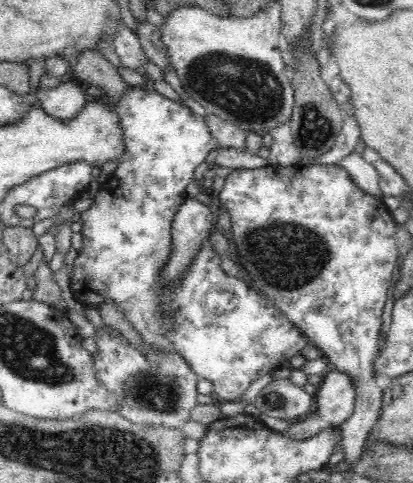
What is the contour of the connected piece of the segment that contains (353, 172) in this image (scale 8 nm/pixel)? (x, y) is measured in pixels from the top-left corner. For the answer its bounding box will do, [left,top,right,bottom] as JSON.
[339,151,384,199]

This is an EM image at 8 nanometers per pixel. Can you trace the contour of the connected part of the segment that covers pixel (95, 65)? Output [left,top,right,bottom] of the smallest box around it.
[69,48,131,103]

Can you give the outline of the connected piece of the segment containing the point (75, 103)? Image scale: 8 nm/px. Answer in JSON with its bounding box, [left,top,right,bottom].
[37,80,89,120]

